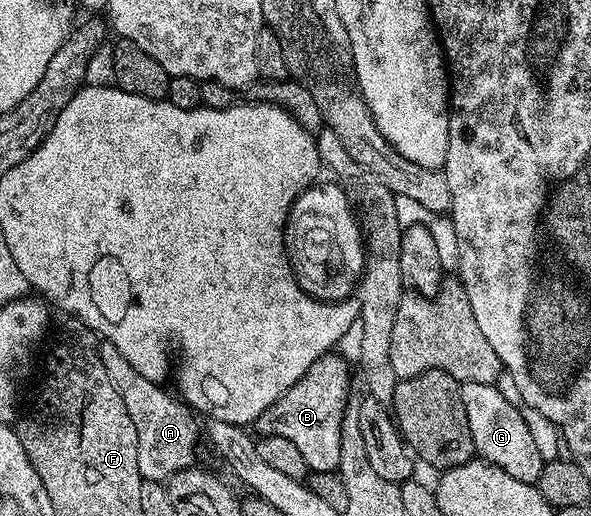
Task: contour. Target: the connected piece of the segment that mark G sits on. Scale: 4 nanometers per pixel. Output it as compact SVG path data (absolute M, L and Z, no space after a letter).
M465 381L459 390L461 403L465 403L465 415L469 415L469 431L473 435L476 454L490 465L501 467L505 475L535 485L543 470L545 456L539 450L540 442L529 435L520 406L514 400L511 402L495 385Z

